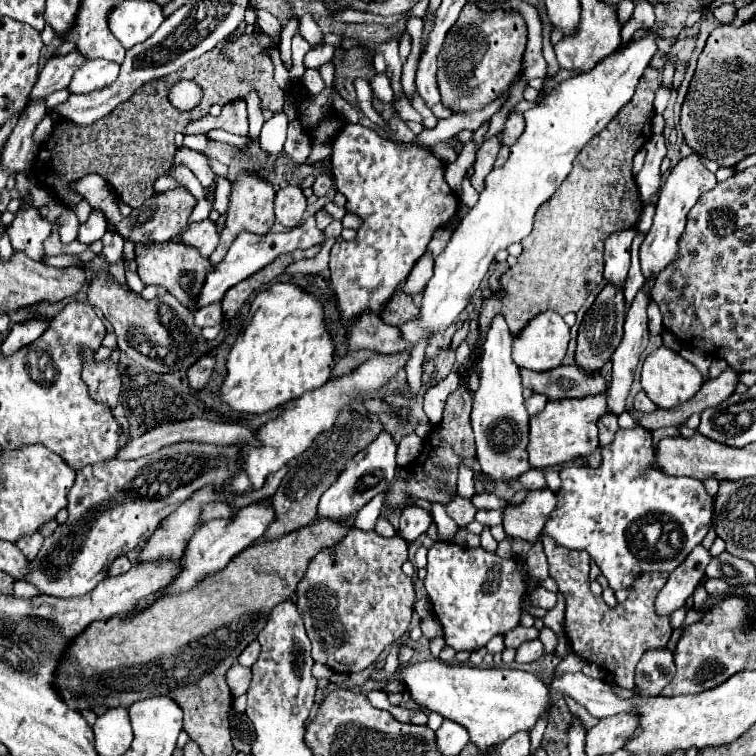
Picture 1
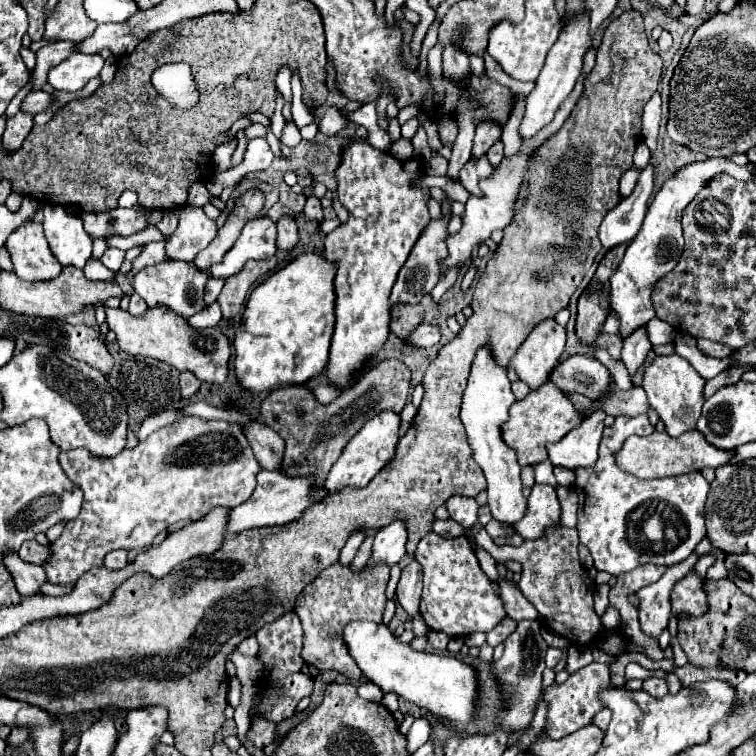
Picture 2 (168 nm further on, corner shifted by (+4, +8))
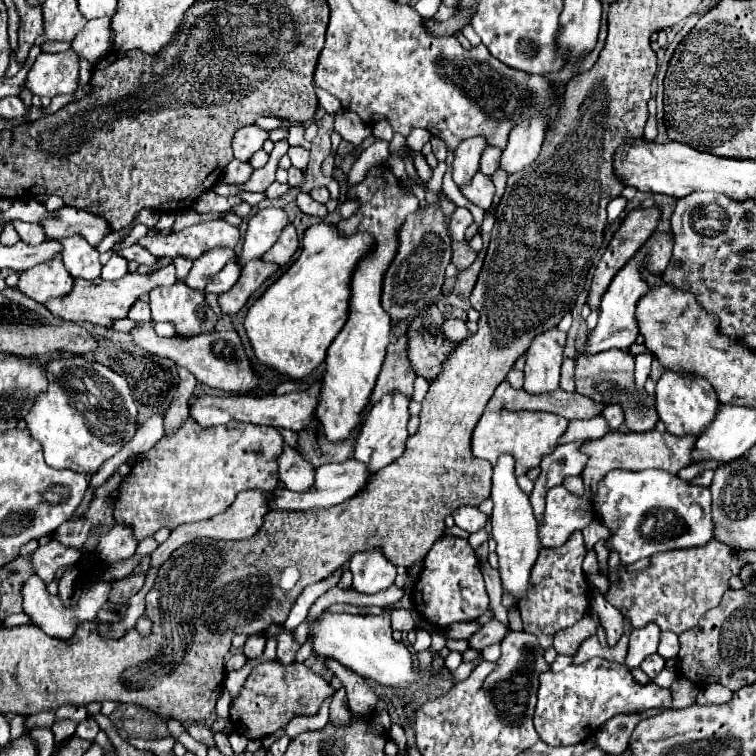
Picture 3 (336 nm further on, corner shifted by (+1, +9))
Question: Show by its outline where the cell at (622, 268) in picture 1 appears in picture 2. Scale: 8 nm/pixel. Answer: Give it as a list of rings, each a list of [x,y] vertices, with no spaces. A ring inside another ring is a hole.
[[[649,165],[641,171],[635,191],[629,199],[621,201],[619,207],[613,207],[599,229],[599,239],[605,249],[611,249],[619,243],[629,243],[641,229],[641,223],[647,213],[647,199],[653,193],[653,167]]]

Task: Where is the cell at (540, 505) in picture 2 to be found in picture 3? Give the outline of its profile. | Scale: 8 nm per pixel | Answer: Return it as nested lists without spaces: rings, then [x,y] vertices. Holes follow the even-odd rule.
[[[554,486],[546,494],[546,508],[538,526],[540,544],[546,548],[562,546],[574,530],[582,530],[594,520],[592,502],[570,494],[564,486]]]

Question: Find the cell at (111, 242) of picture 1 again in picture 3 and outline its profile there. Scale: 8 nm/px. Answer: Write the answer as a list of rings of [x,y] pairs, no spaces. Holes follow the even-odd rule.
[[[112,254],[110,260],[102,268],[102,278],[104,280],[118,280],[124,274],[128,274],[128,260],[122,258],[120,254]]]

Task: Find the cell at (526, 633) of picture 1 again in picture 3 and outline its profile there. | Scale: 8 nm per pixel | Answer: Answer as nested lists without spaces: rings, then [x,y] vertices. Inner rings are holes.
[[[490,620],[482,630],[478,630],[472,638],[470,638],[470,648],[476,650],[484,650],[490,644],[500,644],[508,632],[508,624],[502,624],[498,620]]]

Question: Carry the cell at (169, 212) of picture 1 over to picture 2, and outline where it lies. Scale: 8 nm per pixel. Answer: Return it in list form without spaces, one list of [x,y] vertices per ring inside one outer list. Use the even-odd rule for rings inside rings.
[[[111,209],[107,213],[85,213],[81,211],[85,231],[91,239],[107,239],[111,235],[133,235],[147,227],[147,217],[139,209]]]

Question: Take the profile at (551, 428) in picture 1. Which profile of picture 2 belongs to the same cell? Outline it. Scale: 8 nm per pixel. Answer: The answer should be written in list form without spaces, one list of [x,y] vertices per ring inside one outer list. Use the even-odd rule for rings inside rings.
[[[551,381],[539,387],[537,391],[531,391],[525,399],[515,401],[509,409],[509,421],[503,423],[503,439],[513,451],[517,451],[519,465],[535,465],[545,461],[547,451],[545,443],[561,441],[571,429],[579,425],[579,411],[571,405],[571,401],[563,395],[559,387],[555,387]]]

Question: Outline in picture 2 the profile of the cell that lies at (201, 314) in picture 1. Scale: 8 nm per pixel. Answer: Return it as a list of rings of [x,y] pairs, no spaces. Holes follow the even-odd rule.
[[[209,275],[209,281],[205,285],[205,297],[203,297],[207,305],[211,305],[211,303],[217,301],[217,297],[219,297],[219,293],[223,289],[223,283],[225,283],[225,279],[215,279],[215,277]]]

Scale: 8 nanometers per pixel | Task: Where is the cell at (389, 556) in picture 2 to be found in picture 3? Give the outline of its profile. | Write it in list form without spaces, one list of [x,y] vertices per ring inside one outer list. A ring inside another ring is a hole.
[[[380,548],[354,554],[350,560],[350,572],[354,576],[352,588],[366,594],[390,588],[396,578],[396,566],[382,554]]]

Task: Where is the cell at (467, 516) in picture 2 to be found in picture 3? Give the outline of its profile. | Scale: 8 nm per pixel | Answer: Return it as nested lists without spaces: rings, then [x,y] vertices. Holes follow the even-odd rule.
[[[462,506],[462,508],[458,508],[458,510],[454,510],[454,522],[456,522],[456,526],[460,526],[462,530],[466,530],[466,532],[478,532],[480,528],[484,528],[484,524],[486,524],[486,520],[488,520],[488,516],[486,514],[482,514],[478,508],[474,508],[474,506]]]

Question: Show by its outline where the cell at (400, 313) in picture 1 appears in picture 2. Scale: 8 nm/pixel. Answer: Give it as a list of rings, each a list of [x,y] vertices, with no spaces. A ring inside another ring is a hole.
[[[397,305],[391,309],[391,331],[409,343],[409,333],[423,321],[423,307],[421,305]]]

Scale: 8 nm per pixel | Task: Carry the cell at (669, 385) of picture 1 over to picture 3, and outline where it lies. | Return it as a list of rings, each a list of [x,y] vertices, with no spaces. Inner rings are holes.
[[[664,370],[660,380],[656,382],[654,394],[656,394],[656,410],[658,410],[660,420],[666,424],[666,430],[676,436],[702,434],[702,430],[706,430],[706,426],[712,422],[712,418],[718,410],[718,404],[720,404],[710,382],[706,382],[700,376],[682,374],[682,372],[674,372],[674,370]]]

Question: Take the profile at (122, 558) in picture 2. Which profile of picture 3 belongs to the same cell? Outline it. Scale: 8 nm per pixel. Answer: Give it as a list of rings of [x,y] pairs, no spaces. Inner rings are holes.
[[[116,526],[110,534],[102,536],[96,556],[108,564],[122,562],[136,552],[136,546],[138,546],[138,542],[134,542],[134,536],[130,536],[130,528]]]

